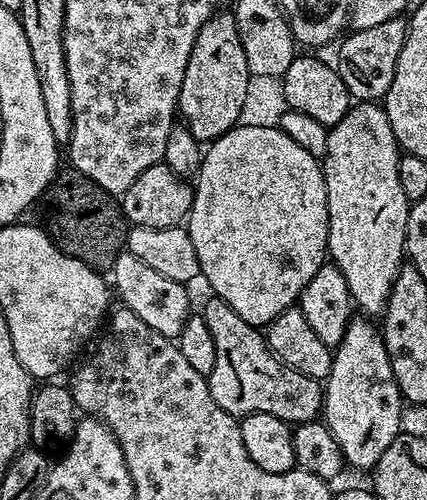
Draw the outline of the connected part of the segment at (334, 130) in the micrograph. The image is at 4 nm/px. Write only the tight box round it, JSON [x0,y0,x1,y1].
[322,101,410,317]

